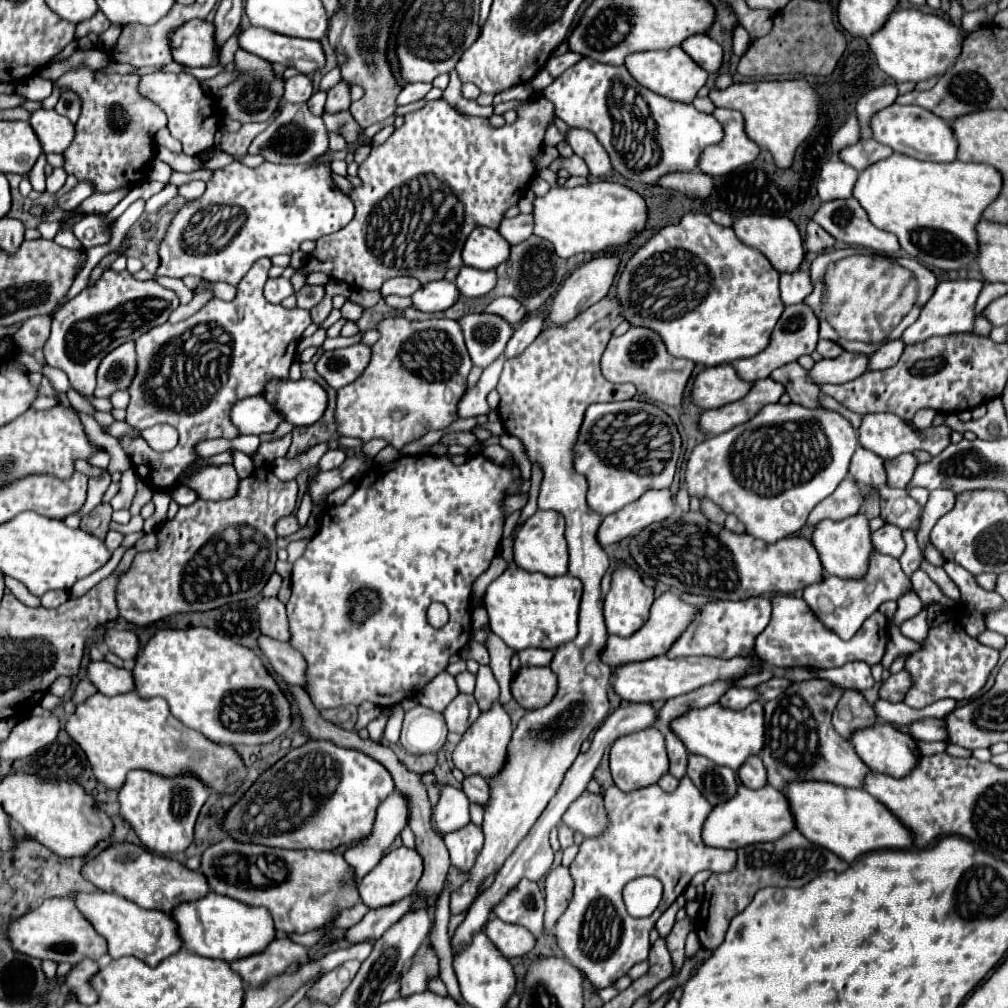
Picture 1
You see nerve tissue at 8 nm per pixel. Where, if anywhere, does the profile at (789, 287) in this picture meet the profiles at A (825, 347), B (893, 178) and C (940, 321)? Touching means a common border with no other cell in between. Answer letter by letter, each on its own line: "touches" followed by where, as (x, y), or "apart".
A: apart
B: apart
C: apart

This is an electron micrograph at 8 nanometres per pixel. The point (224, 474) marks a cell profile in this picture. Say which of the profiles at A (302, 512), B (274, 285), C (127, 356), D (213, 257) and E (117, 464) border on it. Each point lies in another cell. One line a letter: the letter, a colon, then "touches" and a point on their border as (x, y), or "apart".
A: apart
B: touches (266, 297)
C: touches (136, 364)
D: touches (250, 268)
E: touches (128, 456)

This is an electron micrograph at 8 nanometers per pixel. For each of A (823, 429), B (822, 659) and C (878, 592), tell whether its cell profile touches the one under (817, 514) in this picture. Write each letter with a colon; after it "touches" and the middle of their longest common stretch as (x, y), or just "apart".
A: touches (825, 498)
B: apart
C: apart

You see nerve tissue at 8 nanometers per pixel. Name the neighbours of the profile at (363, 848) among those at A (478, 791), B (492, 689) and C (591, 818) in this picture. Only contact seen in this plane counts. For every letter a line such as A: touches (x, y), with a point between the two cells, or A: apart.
A: apart
B: apart
C: apart

